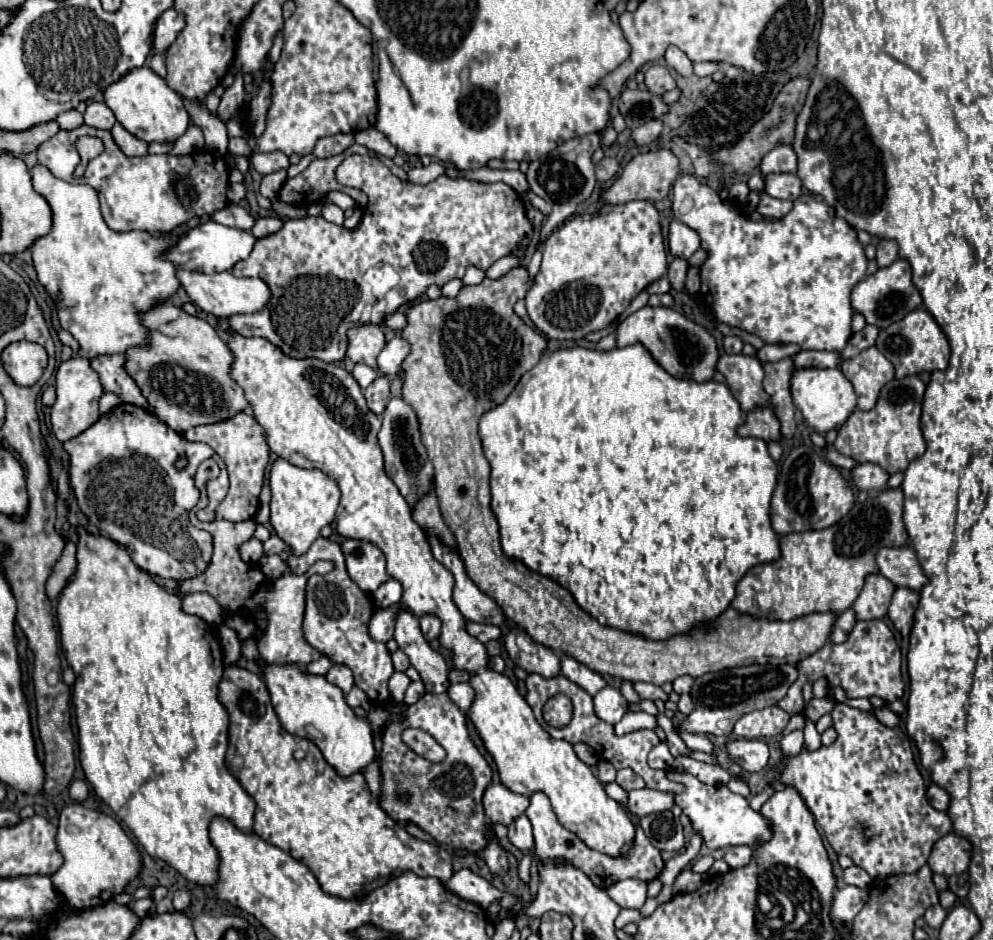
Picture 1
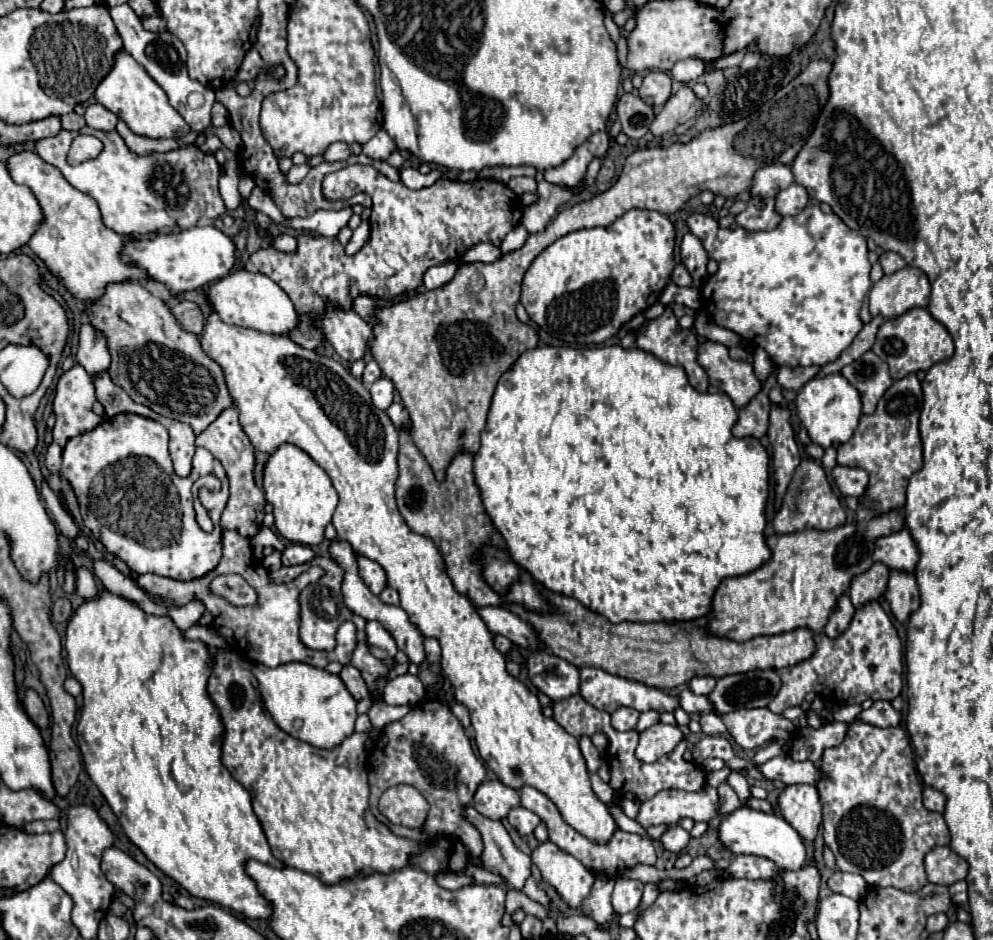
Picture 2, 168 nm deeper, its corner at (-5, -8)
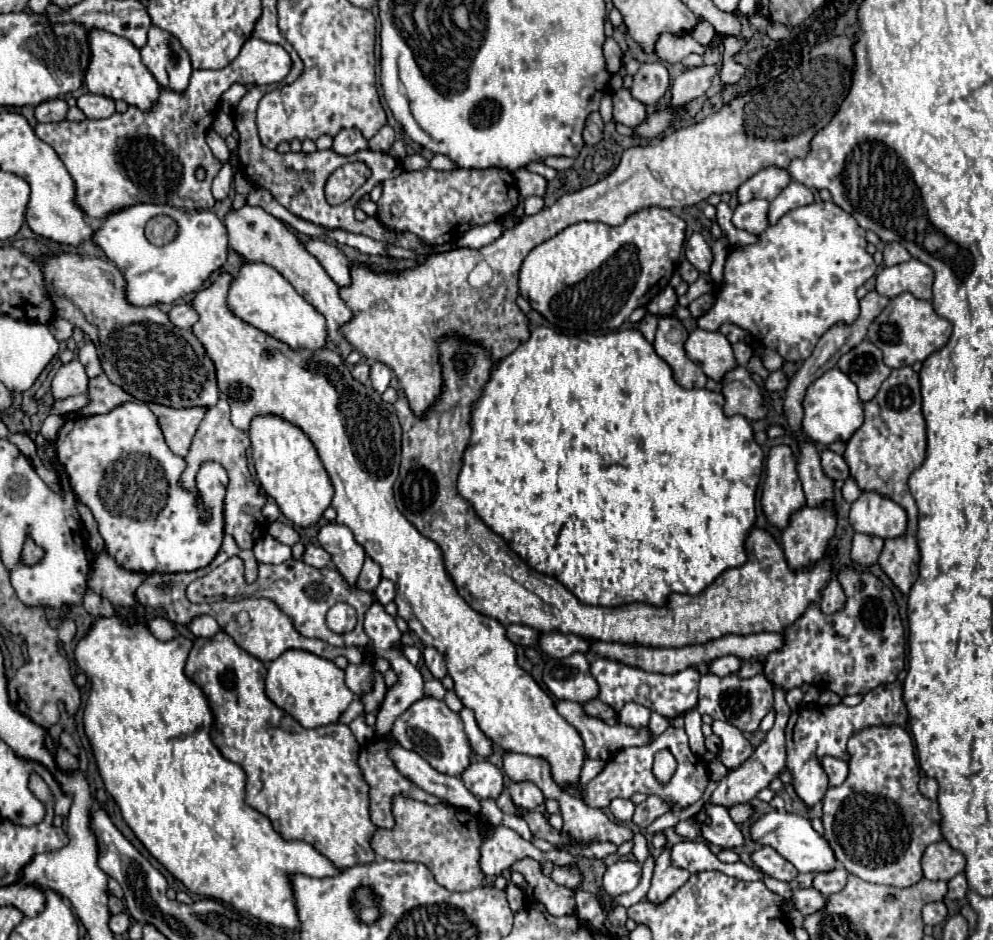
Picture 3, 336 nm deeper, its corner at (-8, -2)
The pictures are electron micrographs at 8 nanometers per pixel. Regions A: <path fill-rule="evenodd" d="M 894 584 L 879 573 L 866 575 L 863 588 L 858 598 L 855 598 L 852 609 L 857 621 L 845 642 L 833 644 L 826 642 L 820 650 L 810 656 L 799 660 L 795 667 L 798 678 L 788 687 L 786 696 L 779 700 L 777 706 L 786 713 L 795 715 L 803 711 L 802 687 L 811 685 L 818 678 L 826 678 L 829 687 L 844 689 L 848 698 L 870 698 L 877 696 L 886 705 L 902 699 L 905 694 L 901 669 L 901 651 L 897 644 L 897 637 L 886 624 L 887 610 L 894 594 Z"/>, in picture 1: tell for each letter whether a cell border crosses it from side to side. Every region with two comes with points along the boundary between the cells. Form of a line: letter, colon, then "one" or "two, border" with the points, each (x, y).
A: two, border (885, 619), (871, 618), (857, 620)

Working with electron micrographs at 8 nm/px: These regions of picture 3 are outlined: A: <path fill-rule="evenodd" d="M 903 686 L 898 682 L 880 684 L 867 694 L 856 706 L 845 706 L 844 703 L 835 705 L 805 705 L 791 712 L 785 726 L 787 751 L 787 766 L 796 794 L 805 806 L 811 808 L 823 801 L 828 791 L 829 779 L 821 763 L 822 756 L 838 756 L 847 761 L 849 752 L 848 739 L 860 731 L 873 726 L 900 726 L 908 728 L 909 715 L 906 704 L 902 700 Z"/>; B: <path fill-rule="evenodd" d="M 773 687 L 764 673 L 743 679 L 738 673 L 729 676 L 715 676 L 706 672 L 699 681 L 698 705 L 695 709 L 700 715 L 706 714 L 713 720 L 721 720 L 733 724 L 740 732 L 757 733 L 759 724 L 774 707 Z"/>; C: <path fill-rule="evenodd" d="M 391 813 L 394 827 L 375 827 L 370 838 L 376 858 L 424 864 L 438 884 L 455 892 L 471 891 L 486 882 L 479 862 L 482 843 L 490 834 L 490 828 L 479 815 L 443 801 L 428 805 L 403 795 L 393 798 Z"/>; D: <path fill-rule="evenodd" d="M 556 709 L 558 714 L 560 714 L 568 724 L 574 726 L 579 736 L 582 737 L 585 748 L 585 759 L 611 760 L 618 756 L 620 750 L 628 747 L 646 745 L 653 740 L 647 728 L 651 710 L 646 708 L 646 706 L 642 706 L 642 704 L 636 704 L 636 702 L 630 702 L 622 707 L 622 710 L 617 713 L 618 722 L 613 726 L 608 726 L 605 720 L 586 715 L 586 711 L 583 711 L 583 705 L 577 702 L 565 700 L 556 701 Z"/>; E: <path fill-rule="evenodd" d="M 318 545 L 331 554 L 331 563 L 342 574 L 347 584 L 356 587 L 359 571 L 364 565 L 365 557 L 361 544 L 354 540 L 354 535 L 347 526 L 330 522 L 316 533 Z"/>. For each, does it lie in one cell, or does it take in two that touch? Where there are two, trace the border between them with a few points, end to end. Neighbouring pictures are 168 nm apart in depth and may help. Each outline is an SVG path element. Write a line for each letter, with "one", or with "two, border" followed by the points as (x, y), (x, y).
A: one
B: one
C: one
D: two, border (618, 721), (631, 727), (646, 727)
E: one

